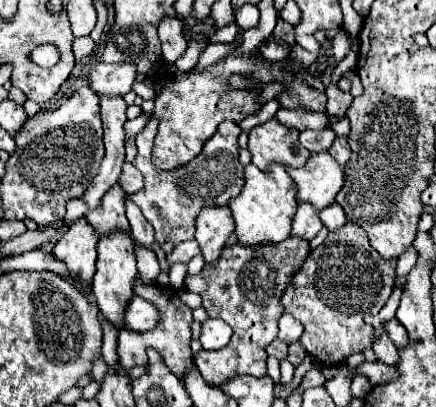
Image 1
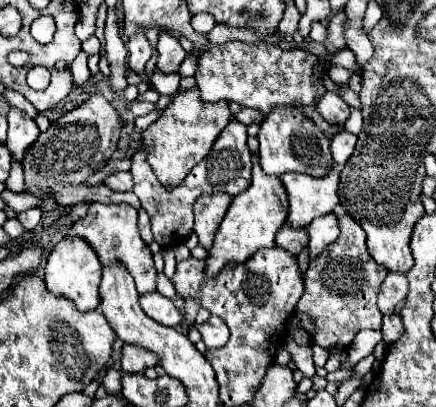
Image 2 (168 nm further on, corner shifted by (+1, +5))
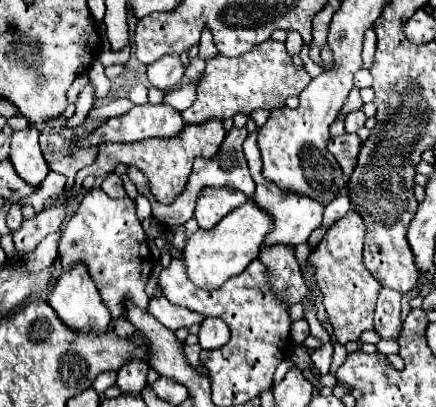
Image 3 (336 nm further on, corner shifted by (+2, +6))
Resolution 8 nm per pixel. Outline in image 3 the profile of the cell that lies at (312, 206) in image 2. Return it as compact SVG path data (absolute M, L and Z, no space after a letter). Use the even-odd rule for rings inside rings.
M254 130L248 138L244 141L243 151L247 160L248 168L250 168L250 174L256 182L256 192L254 192L254 204L258 204L258 208L262 208L268 216L272 216L274 220L274 228L272 232L264 238L262 242L262 248L266 246L276 246L276 244L284 244L284 246L298 246L298 244L304 244L308 240L308 236L320 226L322 222L322 212L324 212L324 206L316 200L310 200L306 196L298 196L298 194L288 194L284 190L280 190L274 182L266 180L262 176L262 159L261 154L257 146L258 130Z

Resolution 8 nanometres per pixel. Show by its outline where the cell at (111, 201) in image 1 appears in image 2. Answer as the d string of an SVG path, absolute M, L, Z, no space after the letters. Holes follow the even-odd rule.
M93 203L93 207L89 209L87 217L73 223L69 233L69 237L83 237L99 255L99 261L103 265L121 261L127 265L129 273L135 277L135 285L139 293L149 293L157 289L157 271L153 265L153 255L151 249L143 243L141 235L139 235L139 227L137 227L137 211L131 207L123 207L123 205L107 205L107 203Z

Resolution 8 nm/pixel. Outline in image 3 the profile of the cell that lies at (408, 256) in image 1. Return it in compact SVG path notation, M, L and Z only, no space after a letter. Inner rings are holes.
M382 288L374 314L374 330L382 340L398 340L402 332L400 320L400 300L402 294L390 288Z

